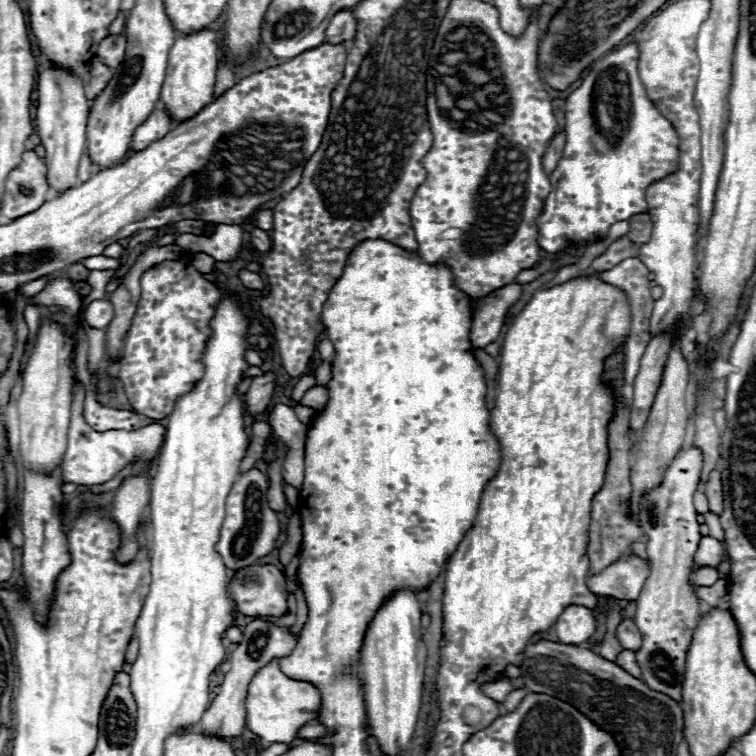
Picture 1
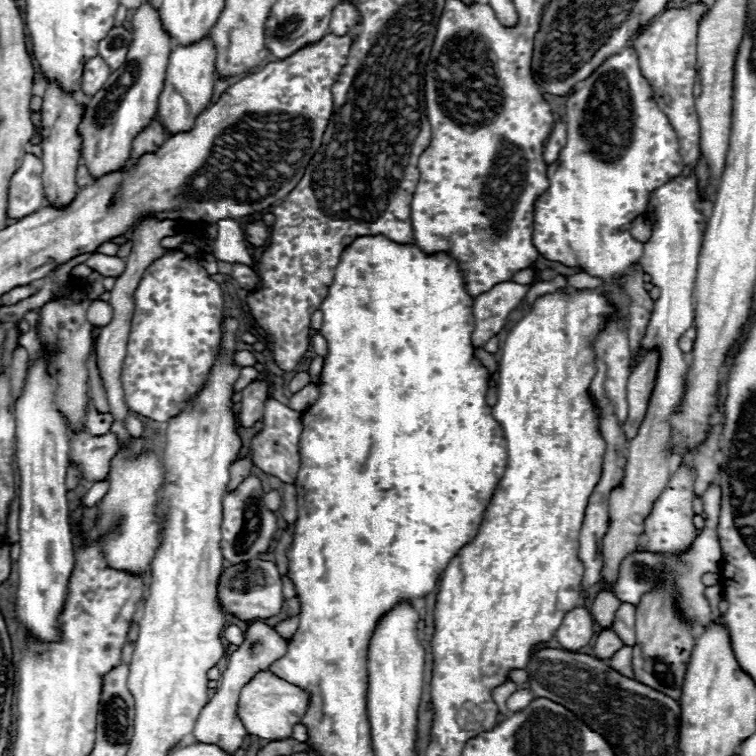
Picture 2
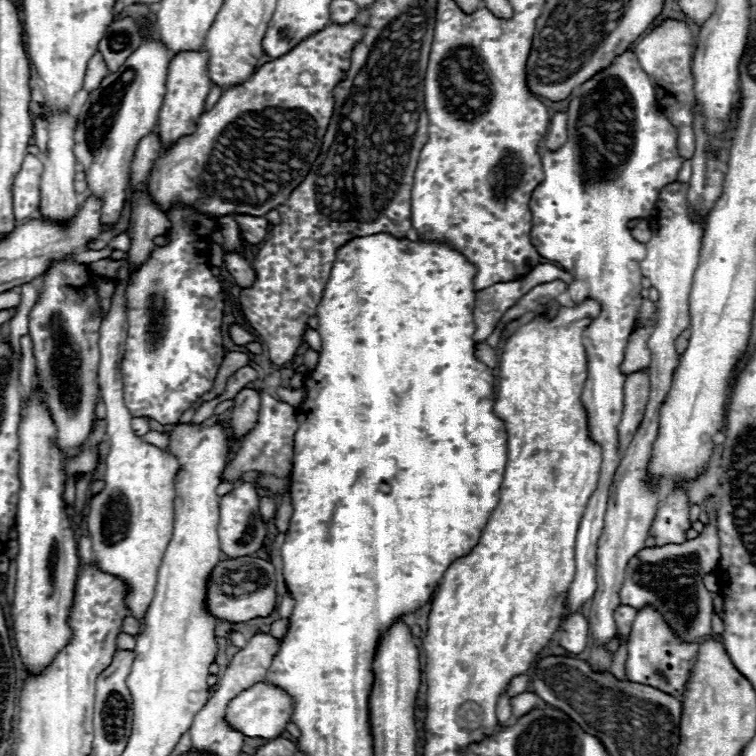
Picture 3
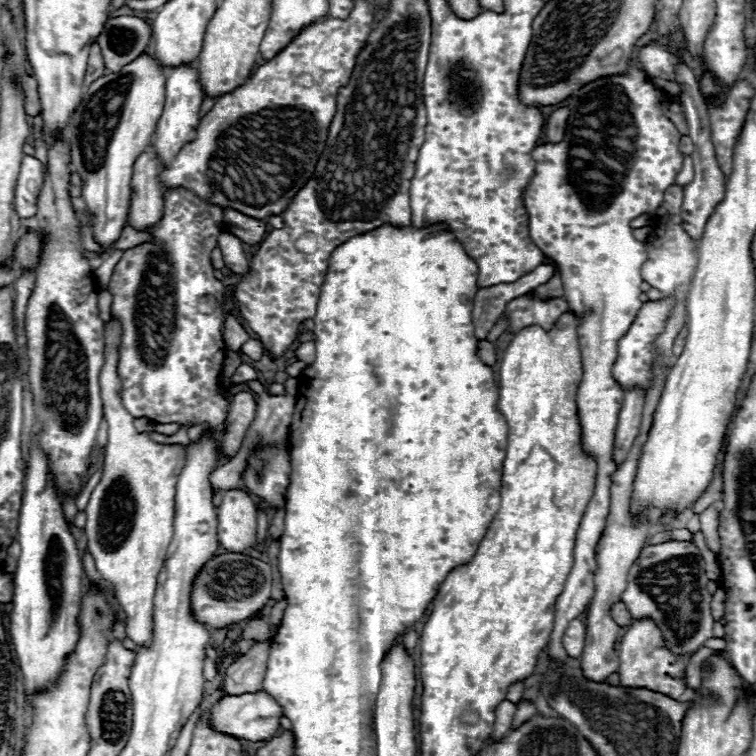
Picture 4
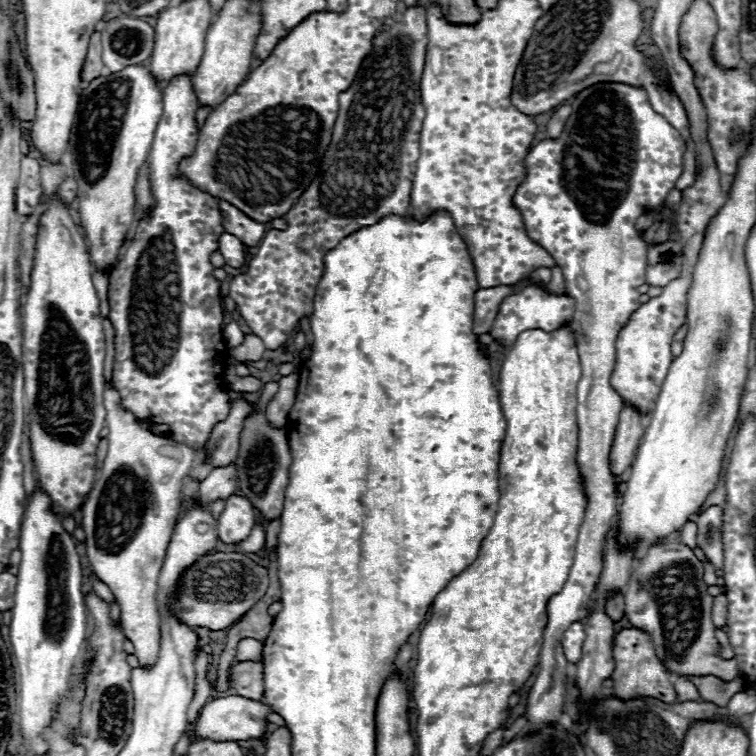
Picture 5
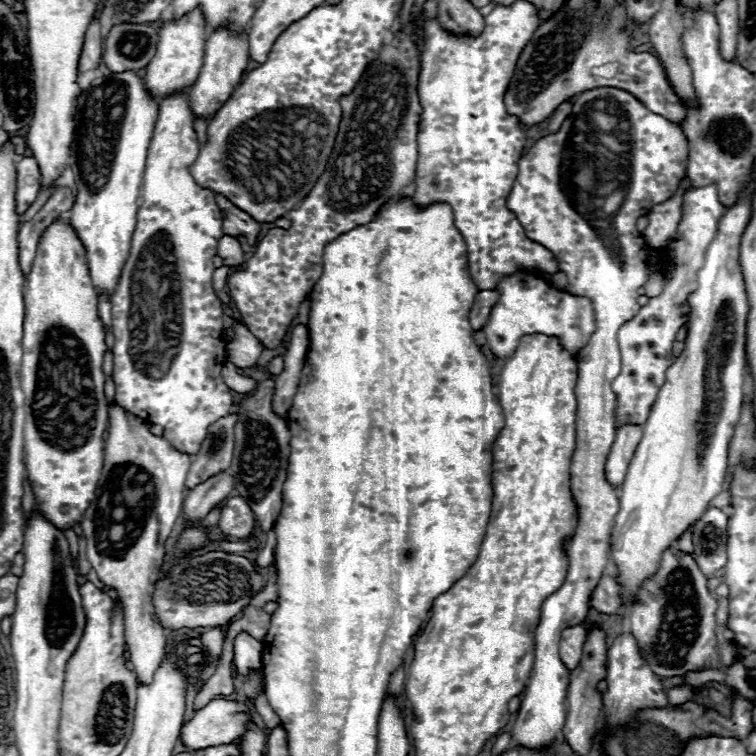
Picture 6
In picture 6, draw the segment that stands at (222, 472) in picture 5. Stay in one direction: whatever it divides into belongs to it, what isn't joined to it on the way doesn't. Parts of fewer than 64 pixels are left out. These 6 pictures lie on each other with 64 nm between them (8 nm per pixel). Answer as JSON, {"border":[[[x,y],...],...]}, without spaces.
{"border":[[[220,472],[206,480],[206,484],[198,484],[198,488],[190,490],[184,500],[184,516],[190,522],[204,518],[218,502],[226,500],[234,488],[234,478],[228,472]]]}

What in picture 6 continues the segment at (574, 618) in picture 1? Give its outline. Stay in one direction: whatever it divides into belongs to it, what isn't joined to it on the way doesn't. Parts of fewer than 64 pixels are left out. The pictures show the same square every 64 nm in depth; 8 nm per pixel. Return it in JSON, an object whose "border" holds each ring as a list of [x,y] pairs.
{"border":[[[572,626],[562,632],[560,638],[560,658],[562,662],[572,670],[578,666],[582,658],[582,646],[586,642],[586,630],[584,626]]]}

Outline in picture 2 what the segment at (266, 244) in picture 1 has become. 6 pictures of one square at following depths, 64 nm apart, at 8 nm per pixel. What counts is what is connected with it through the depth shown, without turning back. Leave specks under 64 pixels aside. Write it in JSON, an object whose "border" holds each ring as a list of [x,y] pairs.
{"border":[[[258,220],[258,222],[248,222],[244,232],[246,232],[246,240],[248,240],[250,244],[254,244],[254,246],[264,246],[266,240],[268,240],[268,228],[264,226],[262,220]]]}

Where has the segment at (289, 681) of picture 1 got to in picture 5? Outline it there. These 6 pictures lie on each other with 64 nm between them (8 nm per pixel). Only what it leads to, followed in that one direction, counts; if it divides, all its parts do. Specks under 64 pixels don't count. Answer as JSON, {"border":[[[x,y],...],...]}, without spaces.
{"border":[[[224,696],[208,702],[194,726],[194,736],[210,740],[260,740],[268,730],[268,714],[274,712],[264,700],[252,700],[244,696]]]}

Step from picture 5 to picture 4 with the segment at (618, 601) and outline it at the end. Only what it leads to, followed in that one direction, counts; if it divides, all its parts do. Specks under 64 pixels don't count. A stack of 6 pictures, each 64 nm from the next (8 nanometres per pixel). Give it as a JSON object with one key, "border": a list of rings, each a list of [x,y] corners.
{"border":[[[616,602],[616,604],[612,606],[612,618],[614,618],[614,620],[616,620],[616,624],[618,624],[618,626],[622,626],[622,628],[626,628],[626,626],[632,622],[630,610],[628,610],[622,602]]]}

